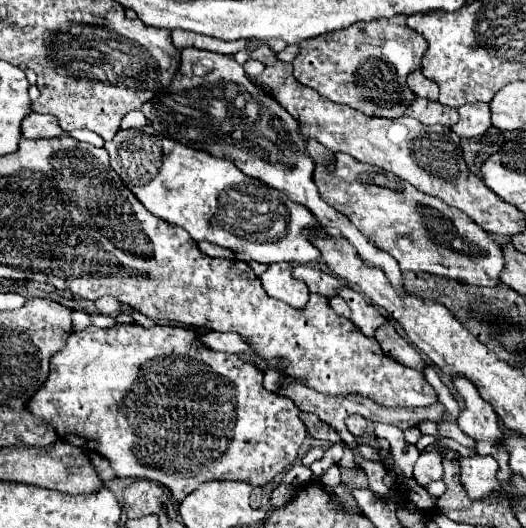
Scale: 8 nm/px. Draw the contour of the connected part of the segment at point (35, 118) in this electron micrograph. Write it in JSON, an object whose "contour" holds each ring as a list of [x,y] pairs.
{"contour":[[[29,114],[23,122],[23,136],[25,138],[33,138],[33,140],[37,140],[37,138],[57,138],[61,134],[63,134],[63,130],[61,130],[57,118],[49,116],[49,114],[47,116]]]}

